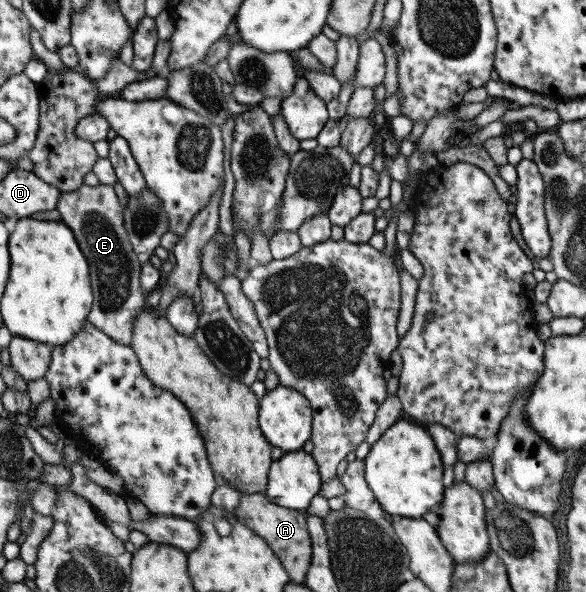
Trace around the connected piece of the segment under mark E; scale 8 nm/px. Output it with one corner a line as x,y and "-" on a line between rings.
81,184
73,191
60,192
55,209
59,212
60,220
71,230
81,253
83,253
83,257
87,260
93,301
86,320
95,329
101,331
103,335
111,337
113,341
120,344
129,346
133,333
133,320
146,308
146,293
142,291
140,286
140,263
129,243
129,238
124,228
122,207
117,200
117,196
115,196
115,192
113,192
113,186

